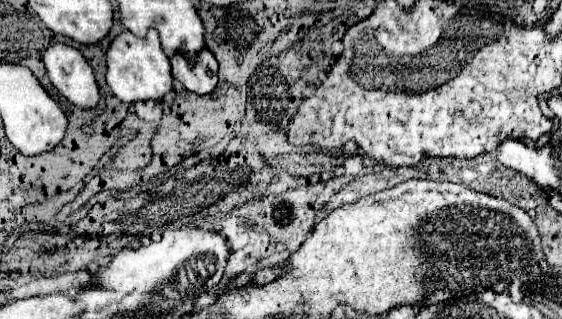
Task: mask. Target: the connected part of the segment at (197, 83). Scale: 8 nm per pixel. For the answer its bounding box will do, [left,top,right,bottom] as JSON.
[170,50,218,94]

